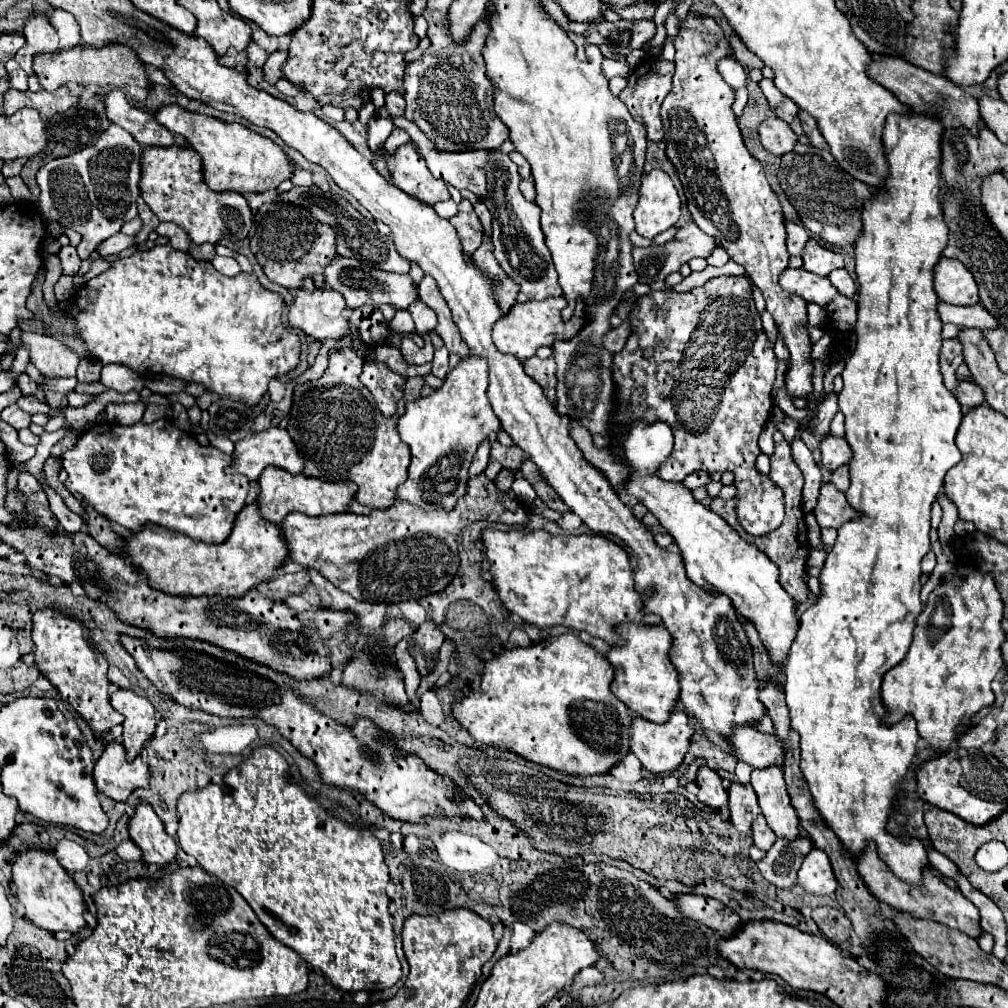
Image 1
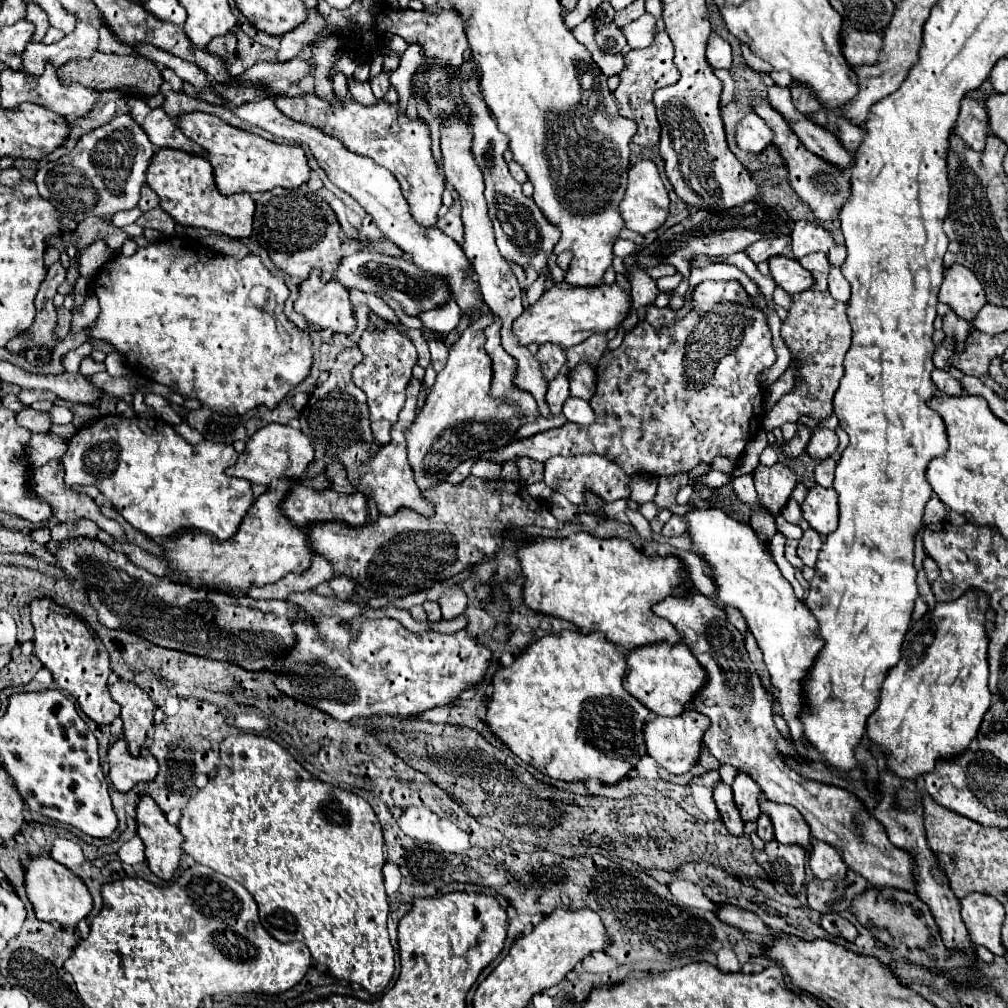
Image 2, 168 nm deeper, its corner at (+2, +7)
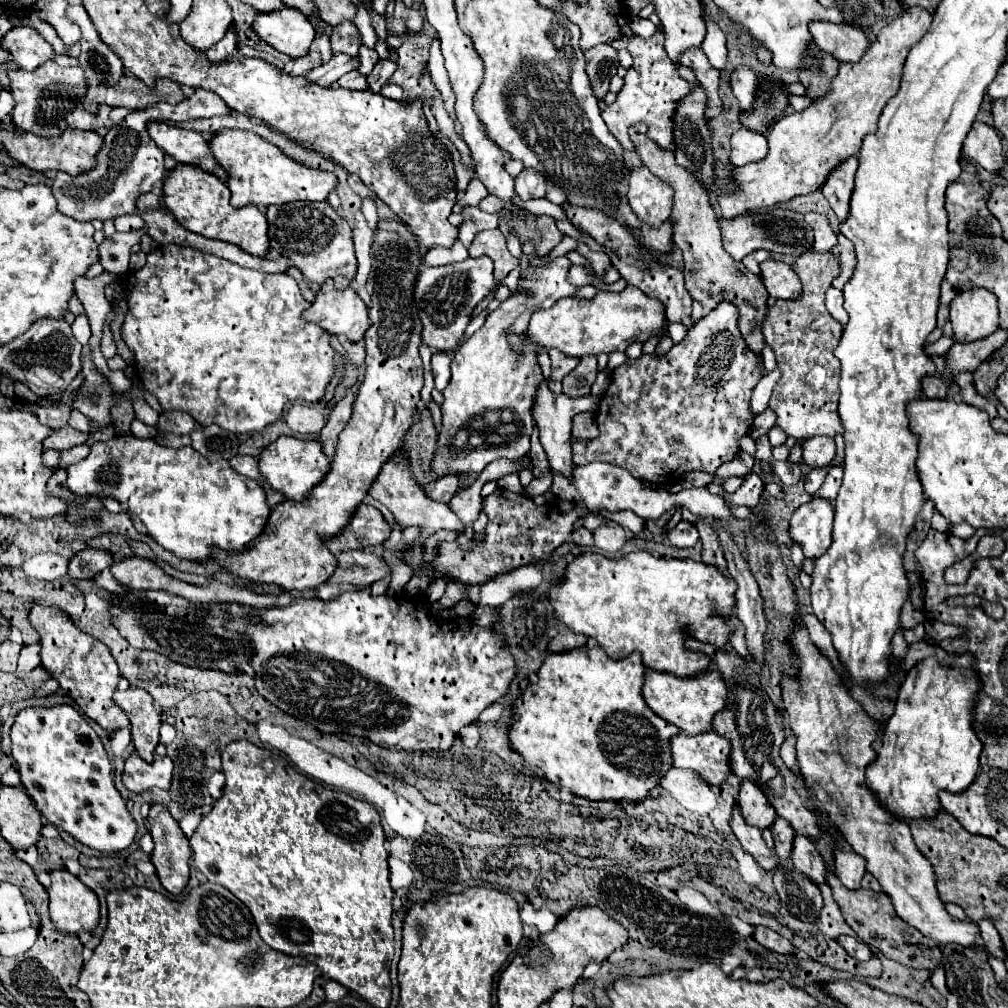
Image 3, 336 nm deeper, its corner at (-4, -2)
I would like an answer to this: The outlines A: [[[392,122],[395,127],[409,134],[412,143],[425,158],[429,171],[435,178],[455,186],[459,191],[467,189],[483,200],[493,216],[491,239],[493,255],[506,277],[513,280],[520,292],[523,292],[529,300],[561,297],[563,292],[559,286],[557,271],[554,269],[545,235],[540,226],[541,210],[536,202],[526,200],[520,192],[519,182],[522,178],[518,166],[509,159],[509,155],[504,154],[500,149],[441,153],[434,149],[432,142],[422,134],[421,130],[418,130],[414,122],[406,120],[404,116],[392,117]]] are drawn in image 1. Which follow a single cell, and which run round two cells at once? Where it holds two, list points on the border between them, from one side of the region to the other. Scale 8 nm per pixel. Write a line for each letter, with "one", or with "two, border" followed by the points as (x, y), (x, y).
A: two, border (490, 151), (491, 155), (485, 167), (486, 187), (482, 199)

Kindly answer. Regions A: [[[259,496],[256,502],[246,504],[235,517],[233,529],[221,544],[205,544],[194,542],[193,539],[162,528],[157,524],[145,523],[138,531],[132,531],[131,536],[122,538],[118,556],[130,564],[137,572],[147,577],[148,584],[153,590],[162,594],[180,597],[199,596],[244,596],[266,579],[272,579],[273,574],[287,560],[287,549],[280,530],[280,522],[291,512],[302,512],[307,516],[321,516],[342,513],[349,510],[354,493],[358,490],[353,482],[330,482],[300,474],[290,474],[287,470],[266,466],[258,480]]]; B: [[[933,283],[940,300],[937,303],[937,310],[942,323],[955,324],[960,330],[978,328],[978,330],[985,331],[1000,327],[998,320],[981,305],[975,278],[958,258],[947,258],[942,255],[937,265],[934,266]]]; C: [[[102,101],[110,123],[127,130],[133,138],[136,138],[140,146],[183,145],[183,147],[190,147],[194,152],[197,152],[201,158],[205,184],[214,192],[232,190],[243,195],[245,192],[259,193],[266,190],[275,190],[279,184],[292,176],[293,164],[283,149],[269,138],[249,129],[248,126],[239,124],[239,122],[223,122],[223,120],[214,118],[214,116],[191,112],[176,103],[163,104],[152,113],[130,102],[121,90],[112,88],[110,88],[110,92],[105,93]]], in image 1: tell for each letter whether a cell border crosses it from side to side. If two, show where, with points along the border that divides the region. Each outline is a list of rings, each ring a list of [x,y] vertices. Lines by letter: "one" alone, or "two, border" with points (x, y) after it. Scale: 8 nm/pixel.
A: two, border (256, 502), (258, 512), (265, 519), (279, 525)
B: two, border (940, 301), (942, 300), (954, 305), (979, 303)
C: two, border (154, 113), (153, 117), (159, 123), (178, 134), (189, 146)

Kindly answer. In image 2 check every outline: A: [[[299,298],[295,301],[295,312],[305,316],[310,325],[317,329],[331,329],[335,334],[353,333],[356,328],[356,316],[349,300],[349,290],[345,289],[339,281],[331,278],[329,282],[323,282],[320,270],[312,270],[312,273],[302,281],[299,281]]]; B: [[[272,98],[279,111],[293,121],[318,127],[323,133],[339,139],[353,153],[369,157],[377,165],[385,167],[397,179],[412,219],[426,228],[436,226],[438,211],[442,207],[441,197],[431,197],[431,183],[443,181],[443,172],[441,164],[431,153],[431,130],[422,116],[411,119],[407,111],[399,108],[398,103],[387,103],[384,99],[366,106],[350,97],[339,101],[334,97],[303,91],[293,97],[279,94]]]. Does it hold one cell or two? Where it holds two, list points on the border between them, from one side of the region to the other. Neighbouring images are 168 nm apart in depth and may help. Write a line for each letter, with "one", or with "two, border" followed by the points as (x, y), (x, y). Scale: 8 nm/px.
A: one
B: one

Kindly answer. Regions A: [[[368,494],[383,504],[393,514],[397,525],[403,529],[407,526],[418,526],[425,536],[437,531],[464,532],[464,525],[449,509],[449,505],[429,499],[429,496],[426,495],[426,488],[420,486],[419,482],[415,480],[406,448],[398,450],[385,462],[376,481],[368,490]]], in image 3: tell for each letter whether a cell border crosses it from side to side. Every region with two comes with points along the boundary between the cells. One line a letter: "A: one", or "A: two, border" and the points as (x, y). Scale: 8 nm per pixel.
A: one

